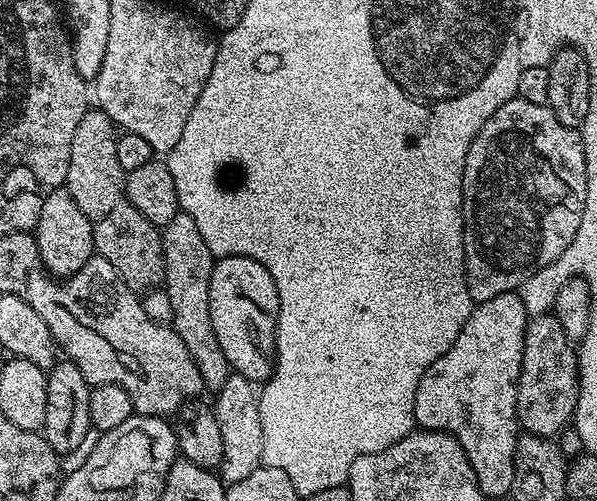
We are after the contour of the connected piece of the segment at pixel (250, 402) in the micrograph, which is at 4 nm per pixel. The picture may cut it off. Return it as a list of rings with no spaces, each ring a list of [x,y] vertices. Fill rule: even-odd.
[[[231,374],[223,387],[218,388],[216,399],[213,399],[217,425],[221,428],[221,449],[223,462],[217,471],[224,484],[239,482],[253,473],[262,464],[262,431],[259,409],[259,395],[256,384],[245,377]]]

